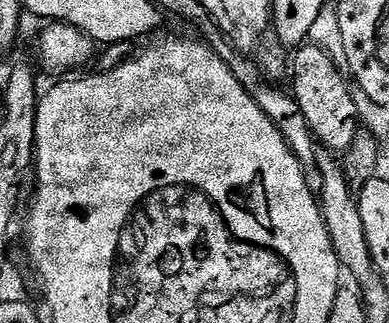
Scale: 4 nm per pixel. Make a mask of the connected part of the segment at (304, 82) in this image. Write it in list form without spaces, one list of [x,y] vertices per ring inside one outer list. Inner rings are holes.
[[[310,42],[294,49],[295,73],[291,80],[295,83],[293,97],[300,112],[308,124],[308,129],[328,153],[343,154],[353,142],[357,129],[357,117],[349,80],[325,50],[319,49]],[[347,80],[348,82],[347,82]]]

